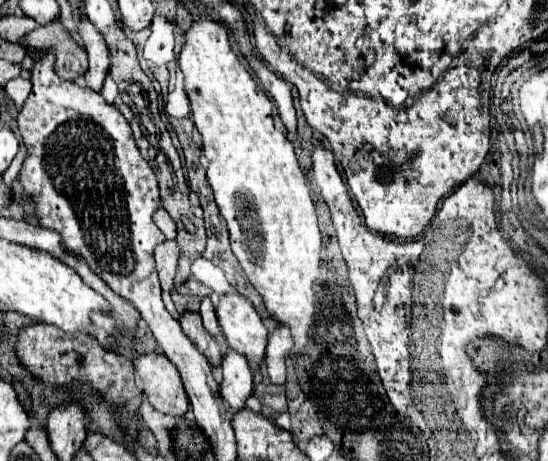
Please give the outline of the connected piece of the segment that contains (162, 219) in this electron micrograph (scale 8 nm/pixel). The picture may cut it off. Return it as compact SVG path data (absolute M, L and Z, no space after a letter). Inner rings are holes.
M160 207L160 209L154 213L154 221L156 221L156 225L164 231L166 239L176 239L176 225L174 225L174 221L170 219L170 215L166 213L164 207Z

